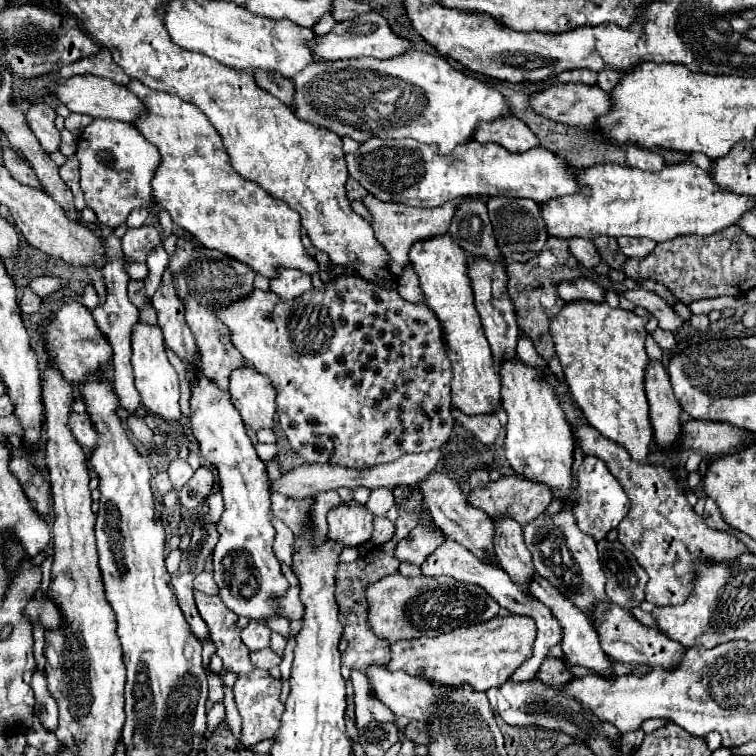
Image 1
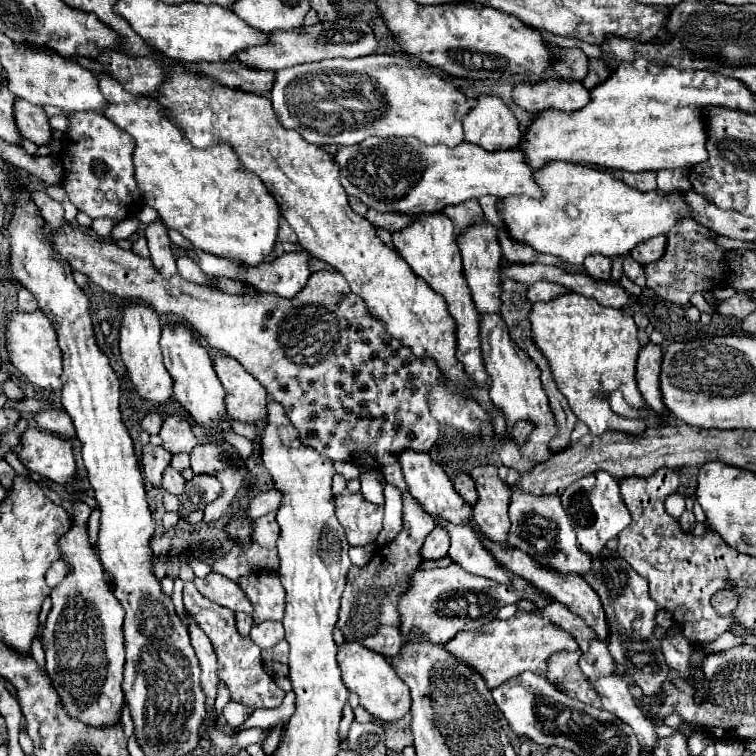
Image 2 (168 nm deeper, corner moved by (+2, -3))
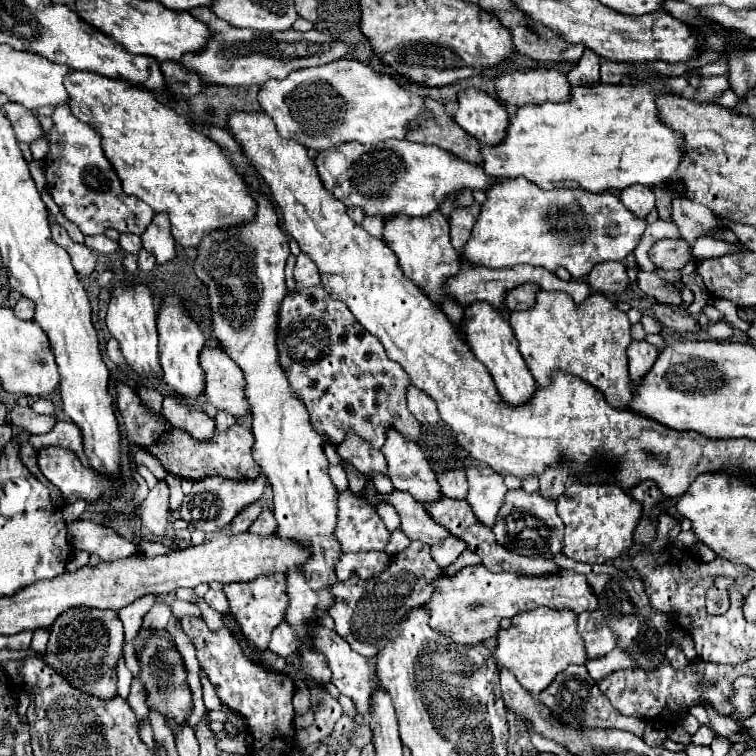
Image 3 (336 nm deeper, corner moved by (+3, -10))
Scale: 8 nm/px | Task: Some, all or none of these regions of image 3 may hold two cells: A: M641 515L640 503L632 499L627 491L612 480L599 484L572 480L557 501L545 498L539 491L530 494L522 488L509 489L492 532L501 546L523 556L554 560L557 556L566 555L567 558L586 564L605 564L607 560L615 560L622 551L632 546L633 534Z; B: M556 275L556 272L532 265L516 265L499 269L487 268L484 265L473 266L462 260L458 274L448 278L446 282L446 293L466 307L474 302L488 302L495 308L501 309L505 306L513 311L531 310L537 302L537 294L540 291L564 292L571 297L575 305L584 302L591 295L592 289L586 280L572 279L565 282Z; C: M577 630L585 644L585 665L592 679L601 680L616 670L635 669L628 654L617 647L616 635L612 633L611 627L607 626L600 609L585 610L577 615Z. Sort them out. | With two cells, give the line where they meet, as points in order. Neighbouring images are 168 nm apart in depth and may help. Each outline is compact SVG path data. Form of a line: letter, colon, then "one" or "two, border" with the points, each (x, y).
A: two, border (557, 501), (556, 512), (564, 525), (563, 554)
B: two, border (541, 290), (534, 283), (522, 283), (514, 287), (505, 296), (504, 305)
C: two, border (617, 647), (614, 647), (602, 657), (587, 661)

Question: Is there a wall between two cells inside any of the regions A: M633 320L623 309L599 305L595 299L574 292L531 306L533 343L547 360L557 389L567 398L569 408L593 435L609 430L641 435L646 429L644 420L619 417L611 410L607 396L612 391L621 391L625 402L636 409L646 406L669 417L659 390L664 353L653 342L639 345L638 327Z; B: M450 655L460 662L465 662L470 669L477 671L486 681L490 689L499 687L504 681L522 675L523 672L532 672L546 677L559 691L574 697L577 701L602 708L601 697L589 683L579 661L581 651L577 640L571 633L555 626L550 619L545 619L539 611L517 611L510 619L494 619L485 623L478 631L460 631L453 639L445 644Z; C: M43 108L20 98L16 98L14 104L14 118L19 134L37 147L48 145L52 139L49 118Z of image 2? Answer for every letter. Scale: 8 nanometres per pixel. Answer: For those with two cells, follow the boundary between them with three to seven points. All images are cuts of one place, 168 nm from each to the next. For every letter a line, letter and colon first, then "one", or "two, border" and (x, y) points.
A: two, border (642, 346), (637, 352), (634, 379), (645, 405)
B: two, border (575, 651), (559, 650), (553, 652), (547, 659), (546, 676)
C: one

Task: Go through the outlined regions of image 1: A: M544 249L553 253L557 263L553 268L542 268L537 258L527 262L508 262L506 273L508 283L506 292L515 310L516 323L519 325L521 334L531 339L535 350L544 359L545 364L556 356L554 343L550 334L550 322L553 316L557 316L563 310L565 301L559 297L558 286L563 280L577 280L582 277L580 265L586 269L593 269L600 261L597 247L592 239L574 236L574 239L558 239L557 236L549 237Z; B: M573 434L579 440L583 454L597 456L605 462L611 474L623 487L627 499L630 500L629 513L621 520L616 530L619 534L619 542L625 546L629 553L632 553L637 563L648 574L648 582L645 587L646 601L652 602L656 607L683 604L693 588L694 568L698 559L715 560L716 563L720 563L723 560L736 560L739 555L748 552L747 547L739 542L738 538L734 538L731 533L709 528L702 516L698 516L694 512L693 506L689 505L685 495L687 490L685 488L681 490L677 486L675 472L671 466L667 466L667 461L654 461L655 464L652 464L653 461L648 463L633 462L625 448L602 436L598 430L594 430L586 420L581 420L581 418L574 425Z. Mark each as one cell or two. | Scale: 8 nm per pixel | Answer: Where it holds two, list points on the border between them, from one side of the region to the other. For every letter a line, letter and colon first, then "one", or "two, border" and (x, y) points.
A: two, border (567, 239), (568, 251), (580, 264)
B: one

